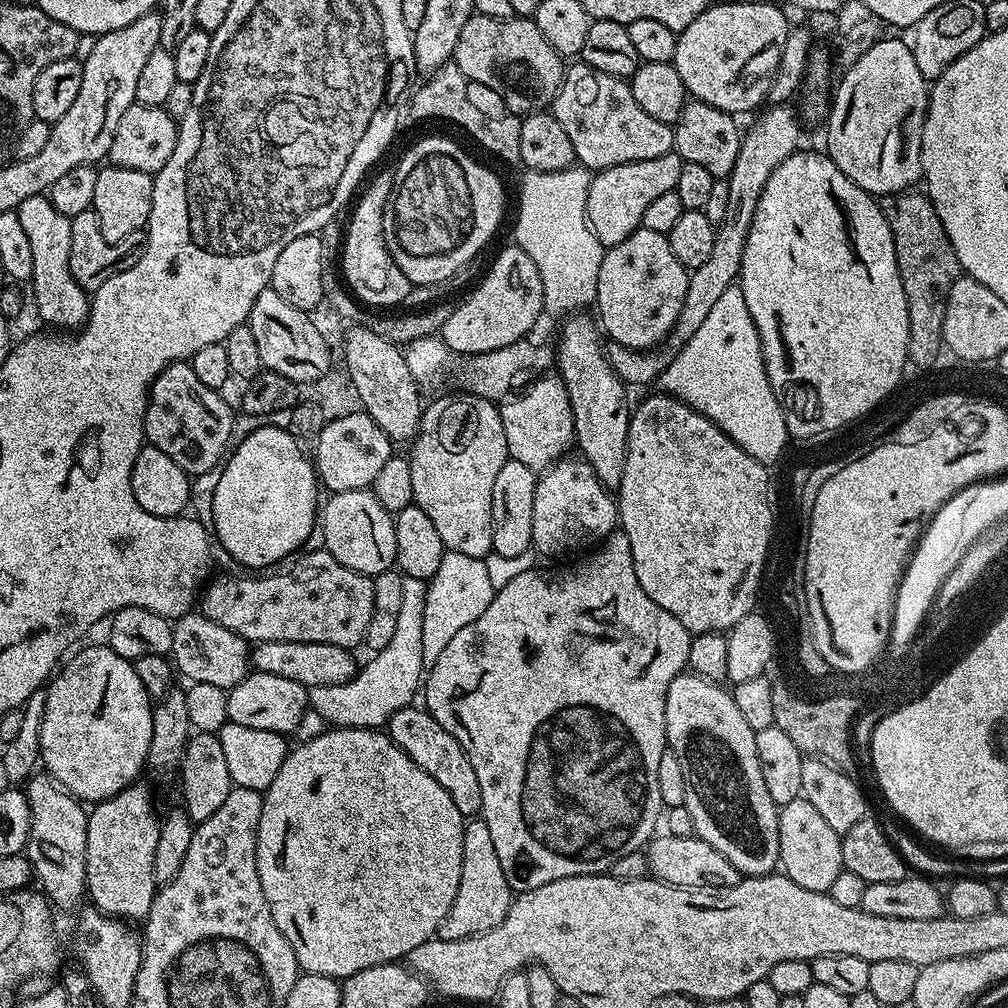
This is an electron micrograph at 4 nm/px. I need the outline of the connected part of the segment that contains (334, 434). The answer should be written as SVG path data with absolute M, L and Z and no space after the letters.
M360 411L354 414L346 414L345 417L338 417L337 420L330 420L324 426L317 446L314 451L314 467L319 483L328 487L329 493L349 492L359 488L367 489L374 482L374 477L378 475L378 470L382 470L382 465L386 463L394 454L394 445L389 440L387 434L375 424L368 416L367 412Z

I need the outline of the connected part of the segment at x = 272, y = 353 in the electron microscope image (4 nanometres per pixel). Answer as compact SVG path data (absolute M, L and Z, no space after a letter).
M269 286L262 290L262 294L258 294L258 298L254 298L254 306L246 321L250 330L254 330L264 368L282 374L282 378L290 378L297 386L315 385L316 381L328 376L334 368L332 352L312 318L309 313L290 306L282 294Z

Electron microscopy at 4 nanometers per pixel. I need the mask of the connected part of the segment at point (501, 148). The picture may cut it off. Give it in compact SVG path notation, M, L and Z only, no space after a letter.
M455 62L442 65L425 80L428 81L412 96L414 119L449 120L450 123L465 128L486 151L493 152L494 155L501 156L504 160L519 161L521 117L507 110L501 110L500 99L498 94L494 94L494 90L468 81L466 74L462 74L462 70L458 70Z

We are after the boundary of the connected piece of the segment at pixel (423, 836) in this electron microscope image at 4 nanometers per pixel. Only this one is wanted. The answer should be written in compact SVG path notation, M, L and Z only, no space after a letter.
M329 727L314 738L297 743L282 762L278 778L262 793L262 818L258 818L256 861L258 882L262 882L262 894L270 906L274 926L282 930L286 942L294 950L297 965L304 972L343 978L358 974L358 970L370 970L370 966L403 961L422 942L433 939L440 931L442 918L450 910L458 894L458 882L462 878L462 834L466 817L454 806L450 794L418 762L414 762L404 750L388 737L387 731L375 728Z

